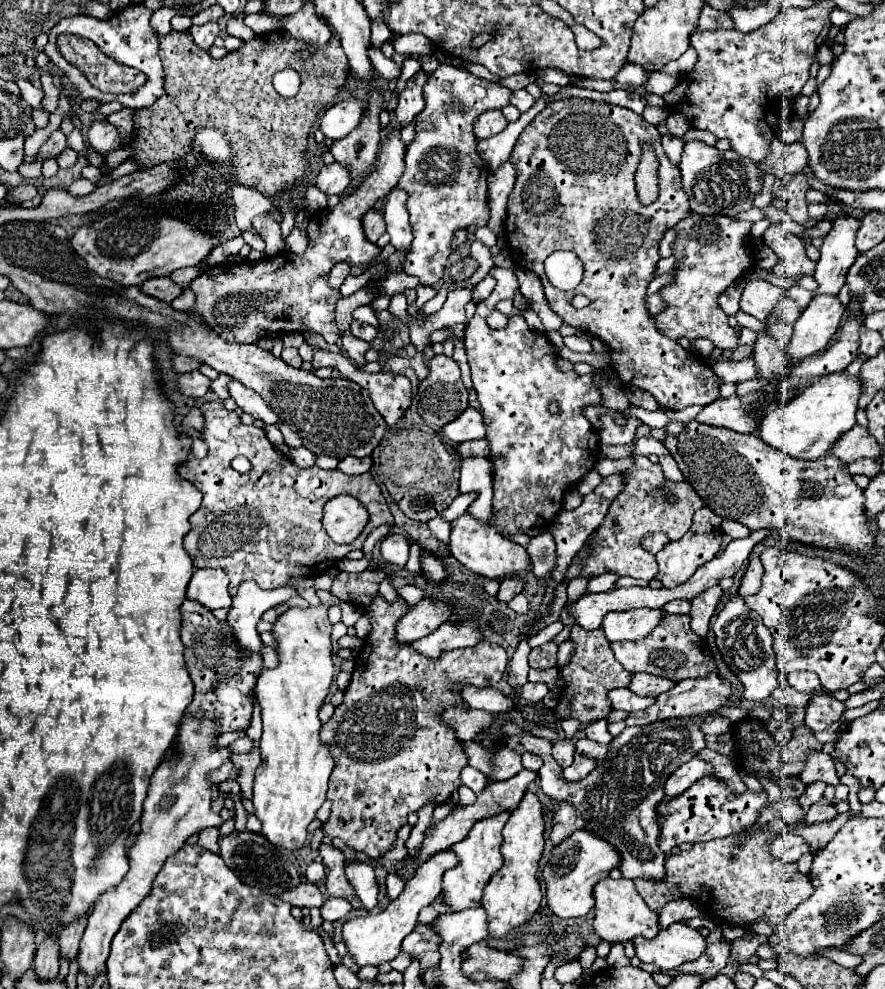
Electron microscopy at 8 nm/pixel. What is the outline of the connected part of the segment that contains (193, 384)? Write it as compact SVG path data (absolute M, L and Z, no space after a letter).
M192 370L188 374L180 374L180 390L186 396L200 398L210 390L210 384L212 382L200 370Z

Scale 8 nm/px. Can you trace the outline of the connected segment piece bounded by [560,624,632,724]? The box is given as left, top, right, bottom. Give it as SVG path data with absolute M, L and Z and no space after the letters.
M575 624L570 639L575 643L575 652L569 665L560 668L560 676L564 680L564 690L560 696L570 698L570 718L576 718L582 724L604 720L612 712L608 692L614 688L628 686L632 674L628 674L628 670L624 670L624 666L616 660L602 628L586 631Z

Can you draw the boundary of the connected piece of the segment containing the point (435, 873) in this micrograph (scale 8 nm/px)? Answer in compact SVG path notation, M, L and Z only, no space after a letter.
M452 850L438 852L434 858L430 858L428 862L424 862L416 870L414 878L406 882L402 894L396 900L392 900L386 910L382 910L378 914L366 914L362 918L348 920L344 924L342 938L346 942L348 952L358 962L358 966L366 966L366 964L380 966L382 962L392 962L400 954L400 944L416 928L420 910L424 906L430 906L436 900L436 896L440 894L440 884L442 884L444 872L450 870L452 866L456 866L456 864L458 864L458 858L456 858L456 854Z

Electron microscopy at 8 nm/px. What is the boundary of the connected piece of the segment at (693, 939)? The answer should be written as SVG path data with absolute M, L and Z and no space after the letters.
M676 922L666 930L660 930L656 938L634 938L636 956L642 962L652 962L662 970L674 970L684 962L700 958L706 950L706 938L684 922Z

